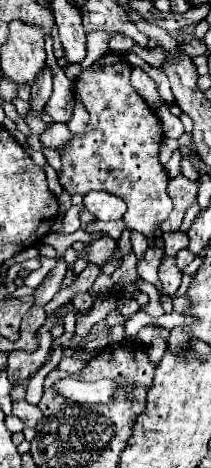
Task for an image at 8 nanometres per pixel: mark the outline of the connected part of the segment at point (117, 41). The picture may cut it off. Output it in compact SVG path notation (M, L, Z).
M113 34L111 40L109 40L109 46L111 46L111 50L115 50L115 52L119 52L119 50L129 50L133 44L135 44L135 42L133 42L131 38L121 36L121 34Z

